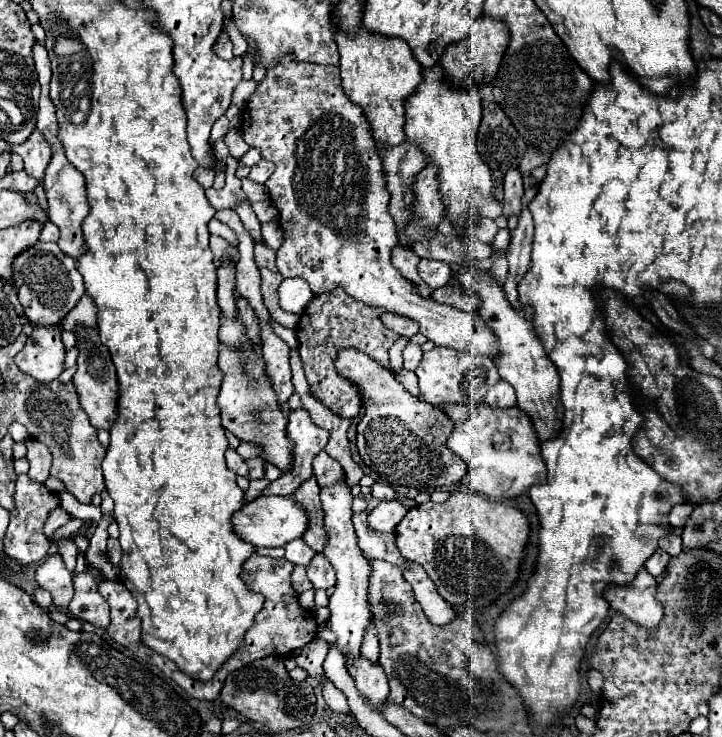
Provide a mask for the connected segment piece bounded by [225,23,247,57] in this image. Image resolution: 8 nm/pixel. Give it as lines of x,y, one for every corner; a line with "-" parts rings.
227,23
227,25
225,25
225,33
227,33
227,35
231,37
231,41
233,41
233,53
235,53
235,57
245,55
245,53
247,53
247,39
245,39
245,35
239,33
233,23

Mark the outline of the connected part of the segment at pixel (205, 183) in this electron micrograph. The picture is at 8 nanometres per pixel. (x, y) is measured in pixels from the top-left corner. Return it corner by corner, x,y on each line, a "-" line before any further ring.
198,167
194,173
194,178
201,184
204,189
208,189
213,186
214,177
214,171
204,167

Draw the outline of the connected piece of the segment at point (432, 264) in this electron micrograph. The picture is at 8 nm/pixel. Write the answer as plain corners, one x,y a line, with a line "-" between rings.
421,259
419,261
419,275
421,279
431,287
437,289
441,285
447,285
447,281
451,279
451,267
447,263
441,261
433,261
433,259

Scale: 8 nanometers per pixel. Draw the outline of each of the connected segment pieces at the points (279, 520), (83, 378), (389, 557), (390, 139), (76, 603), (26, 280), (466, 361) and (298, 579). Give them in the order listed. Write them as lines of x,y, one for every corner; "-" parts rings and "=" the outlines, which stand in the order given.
261,495
249,503
245,503
231,517
233,531
239,539
255,545
255,547
283,547
285,543
299,539
307,529
307,513
289,497
=
77,325
73,329
73,333
77,337
75,347
79,349
79,357
77,357
77,371
71,381
77,389
79,403
81,403
83,411
89,415
89,421
93,427
109,429
115,419
115,403
117,403
117,375
115,375
115,367
111,363
109,349
99,341
97,327
=
363,511
353,513
353,527
355,527
355,533
357,533
357,543
369,559
383,559
383,561
389,561
395,567
403,567
403,557
397,551
393,533
373,531
367,525
367,515
=
361,29
357,35
335,33
335,41
341,55
343,91
357,107
361,107
375,143
379,143
383,149
405,143
405,103
423,81
423,67
413,57
409,45
403,39
373,35
365,29
=
87,567
83,573
77,573
73,577
75,595
69,603
69,615
81,621
89,621
95,627
105,629
109,625
109,605
99,593
99,579
97,571
=
37,241
33,247
17,255
13,261
13,283
25,315
35,325
59,323
85,293
81,273
75,269
75,259
65,255
57,243
43,241
=
435,347
429,353
423,353
421,365
415,369
415,373
419,377
421,399
435,407
443,407
447,403
465,403
471,407
493,383
497,383
497,379
501,379
491,357
469,355
467,351
457,351
451,347
=
295,567
293,575
291,575
291,581
293,581
293,587
295,587
297,593
303,593
303,591
313,589
311,581
309,581
307,575
305,575
305,567

